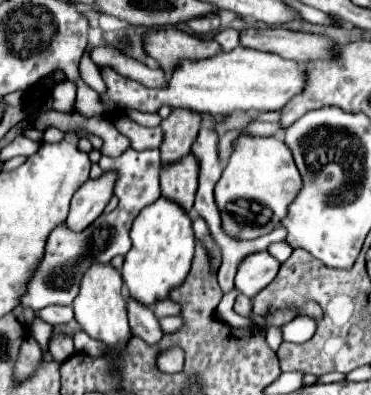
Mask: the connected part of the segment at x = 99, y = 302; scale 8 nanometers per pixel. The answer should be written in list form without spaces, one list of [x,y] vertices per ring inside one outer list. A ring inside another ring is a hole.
[[[91,264],[91,270],[87,270],[79,284],[79,294],[73,300],[75,320],[79,322],[81,330],[85,330],[91,338],[105,342],[111,346],[107,356],[113,356],[125,348],[125,344],[131,338],[129,322],[127,322],[127,308],[125,308],[125,296],[123,296],[123,280],[121,274],[111,264]]]

